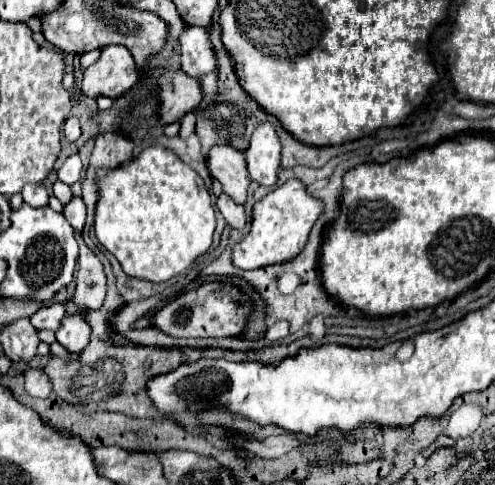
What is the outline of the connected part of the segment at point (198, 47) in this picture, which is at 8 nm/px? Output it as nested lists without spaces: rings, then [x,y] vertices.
[[[186,26],[180,36],[182,70],[192,78],[202,78],[216,70],[216,52],[206,28]]]

